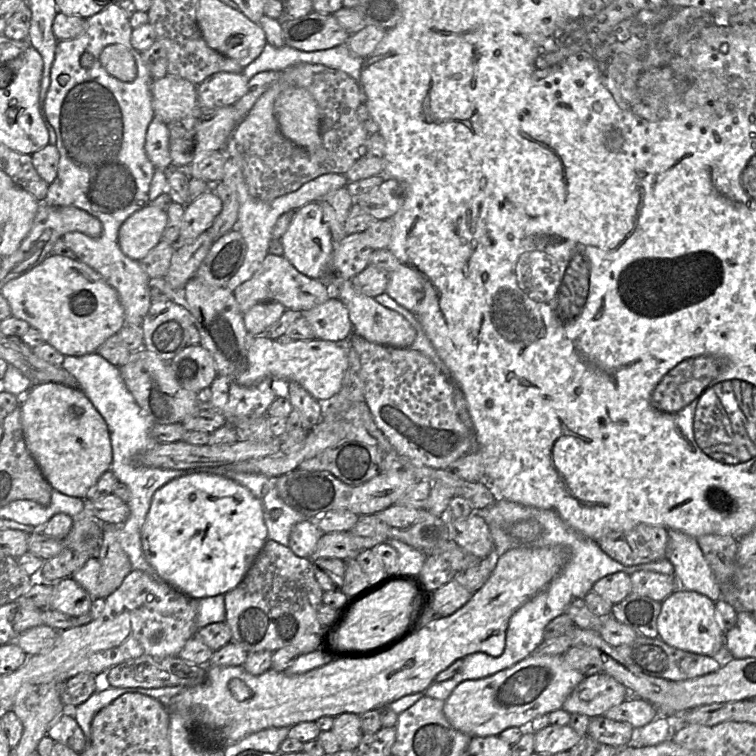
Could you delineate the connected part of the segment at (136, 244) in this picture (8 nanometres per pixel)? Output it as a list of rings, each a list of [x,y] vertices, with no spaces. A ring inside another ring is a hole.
[[[156,206],[136,211],[120,227],[118,242],[122,252],[141,261],[162,240],[166,224],[166,211]]]

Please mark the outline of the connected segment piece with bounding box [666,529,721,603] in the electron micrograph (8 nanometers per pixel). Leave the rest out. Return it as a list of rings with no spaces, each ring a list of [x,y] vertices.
[[[668,529],[668,536],[666,558],[674,566],[674,576],[678,582],[678,587],[701,593],[714,603],[719,601],[721,599],[719,585],[696,539],[682,531],[674,529]]]

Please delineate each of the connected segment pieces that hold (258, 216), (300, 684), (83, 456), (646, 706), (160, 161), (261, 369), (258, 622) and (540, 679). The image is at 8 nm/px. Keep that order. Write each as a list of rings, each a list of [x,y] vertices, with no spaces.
[[[228,158],[224,166],[224,177],[222,181],[228,185],[238,197],[240,204],[238,219],[233,227],[237,229],[243,236],[247,251],[244,262],[238,272],[228,281],[226,288],[234,292],[234,290],[245,281],[249,280],[254,273],[261,267],[265,257],[269,254],[269,246],[273,240],[273,227],[280,216],[288,211],[297,211],[301,207],[320,200],[324,195],[331,191],[345,187],[348,184],[346,176],[336,173],[324,174],[314,180],[304,184],[295,192],[281,196],[271,203],[263,203],[251,197],[248,193],[243,169],[240,161],[234,158]]]
[[[520,546],[510,549],[498,558],[488,580],[465,605],[447,617],[429,622],[388,652],[371,658],[333,659],[321,667],[296,675],[278,672],[272,668],[260,675],[253,675],[242,665],[207,666],[207,677],[203,684],[185,687],[177,695],[161,702],[168,712],[176,712],[188,721],[195,742],[206,747],[221,748],[268,728],[292,727],[300,722],[316,721],[323,716],[336,717],[343,713],[360,715],[369,710],[380,709],[403,696],[424,692],[434,682],[437,674],[457,659],[476,652],[493,657],[500,656],[505,647],[511,616],[545,588],[561,571],[563,565],[564,554],[556,547]]]
[[[58,383],[33,385],[21,398],[21,423],[24,440],[44,478],[62,494],[86,499],[89,489],[100,476],[110,470],[112,447],[108,426],[85,394],[76,388]]]
[[[629,697],[604,713],[606,718],[626,722],[633,728],[645,726],[659,715],[659,710],[653,704],[639,697]]]
[[[154,117],[147,130],[145,151],[156,169],[166,171],[170,167],[170,142],[168,125]]]
[[[251,336],[247,361],[246,370],[235,380],[237,384],[244,387],[253,386],[265,378],[292,381],[300,384],[322,404],[340,391],[348,369],[348,353],[345,350],[335,342],[315,338],[294,341]]]
[[[268,539],[242,581],[224,594],[225,622],[232,634],[230,642],[241,646],[248,653],[265,650],[275,652],[288,646],[296,648],[300,654],[315,651],[323,628],[317,618],[323,594],[314,575],[313,561],[298,557],[288,546]]]
[[[563,654],[529,655],[517,664],[493,675],[460,683],[444,701],[443,712],[456,730],[470,737],[498,736],[507,728],[528,726],[534,718],[561,709],[566,698],[585,677],[564,661]]]

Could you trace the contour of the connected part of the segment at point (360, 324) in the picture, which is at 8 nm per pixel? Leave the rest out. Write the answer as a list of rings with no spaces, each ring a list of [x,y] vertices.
[[[352,280],[344,282],[341,287],[332,291],[332,296],[337,296],[347,307],[353,332],[372,343],[408,348],[416,338],[416,331],[411,324],[399,313],[380,305],[374,298],[358,292]]]

